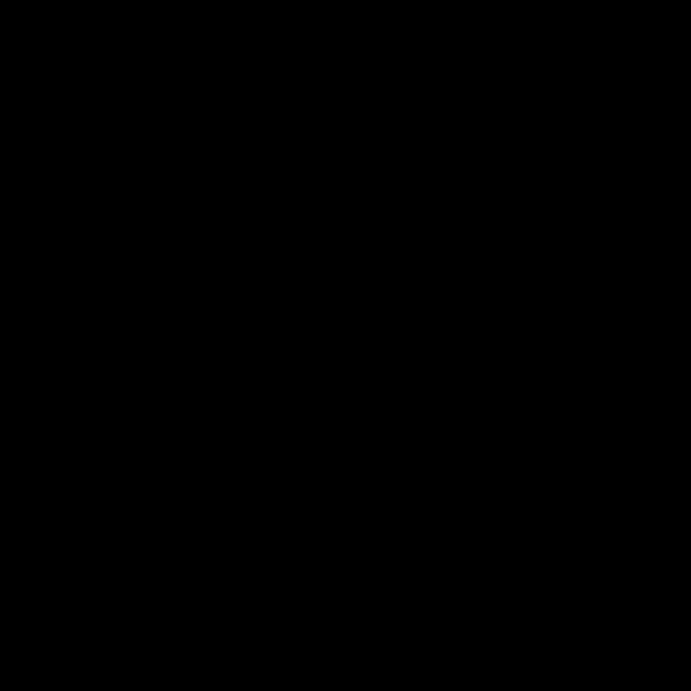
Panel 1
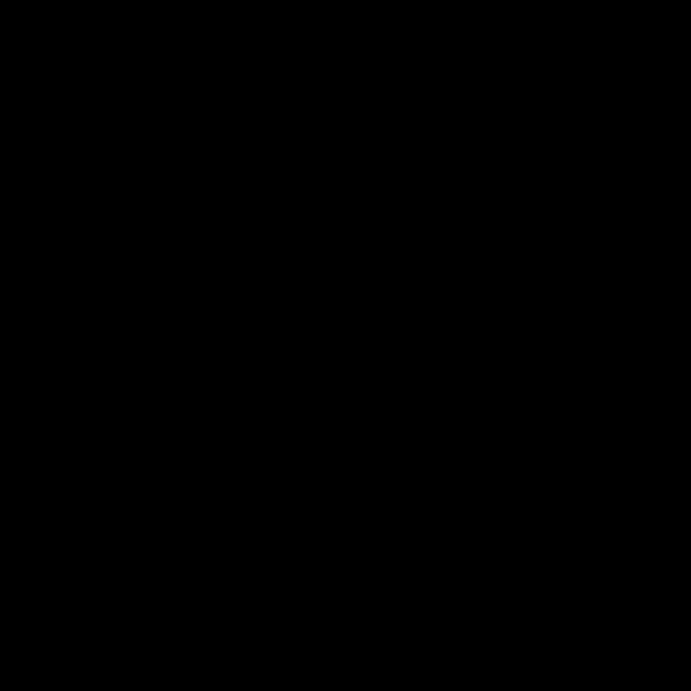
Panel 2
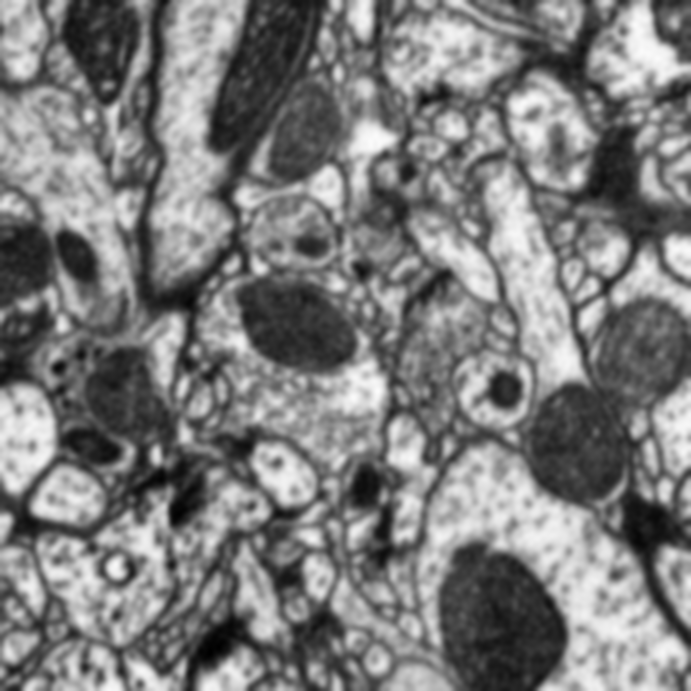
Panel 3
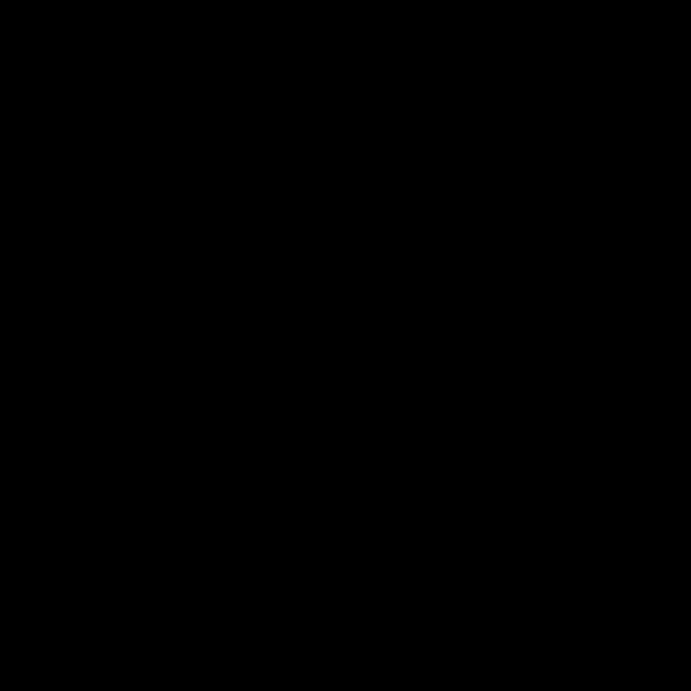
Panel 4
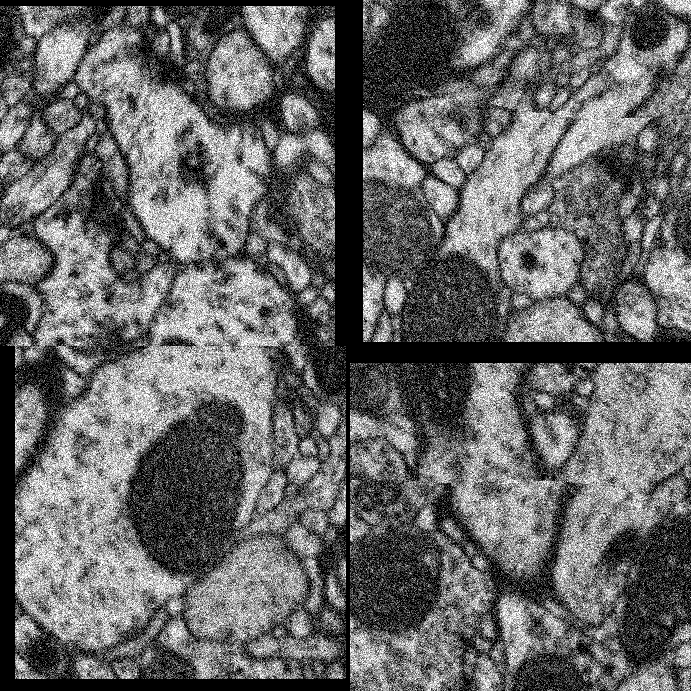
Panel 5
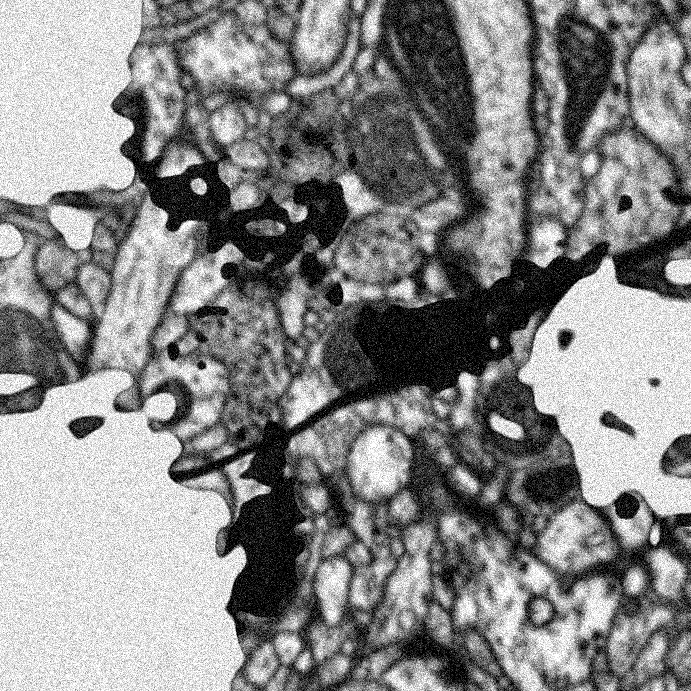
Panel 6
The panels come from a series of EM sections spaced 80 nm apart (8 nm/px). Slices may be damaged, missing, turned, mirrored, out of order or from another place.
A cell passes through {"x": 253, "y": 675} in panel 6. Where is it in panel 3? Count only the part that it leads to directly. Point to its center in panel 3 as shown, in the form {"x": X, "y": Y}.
{"x": 377, "y": 662}

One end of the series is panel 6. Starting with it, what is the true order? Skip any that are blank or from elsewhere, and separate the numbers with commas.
6, 3, 5

